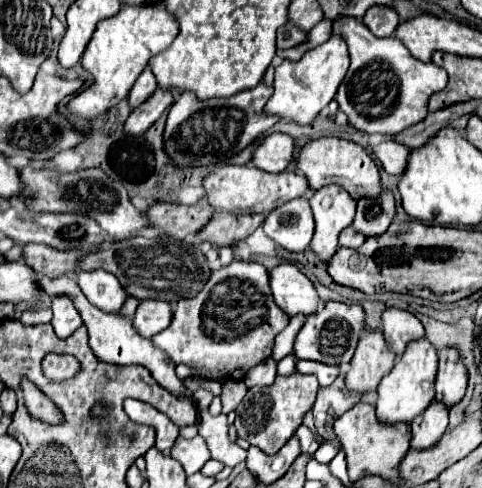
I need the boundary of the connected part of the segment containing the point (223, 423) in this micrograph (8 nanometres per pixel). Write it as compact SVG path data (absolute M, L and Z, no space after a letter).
M197 409L197 411L199 411L199 433L207 441L211 457L231 468L237 463L243 463L247 451L241 449L237 443L229 441L227 417L225 415L213 417L207 409Z

